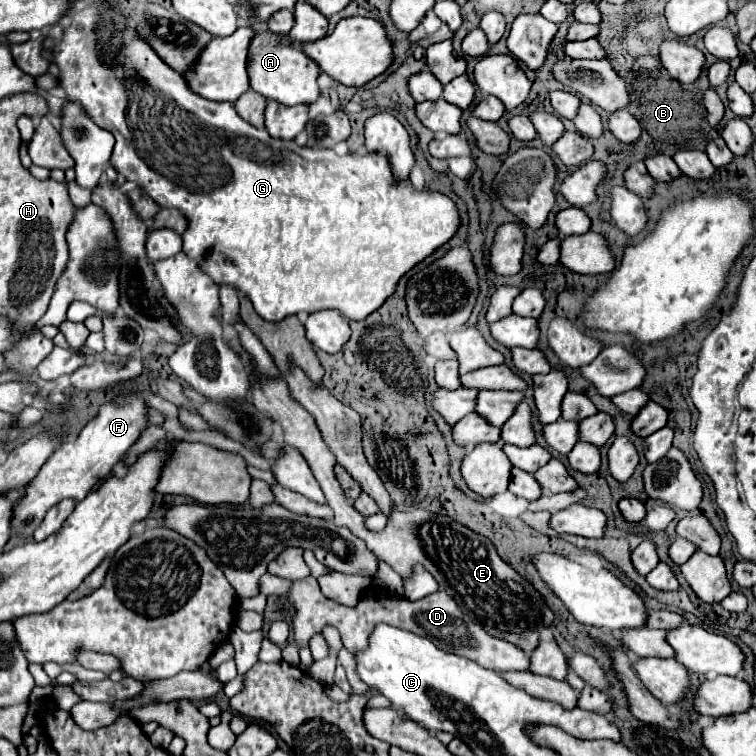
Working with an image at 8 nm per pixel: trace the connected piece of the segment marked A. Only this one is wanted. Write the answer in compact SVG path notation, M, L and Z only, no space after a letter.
M270 30L254 32L250 40L250 58L248 58L248 72L250 72L250 88L262 94L268 100L278 100L280 104L294 106L294 104L312 104L320 90L318 90L318 74L320 68L314 64L306 52L298 44L292 44L286 36L274 36Z

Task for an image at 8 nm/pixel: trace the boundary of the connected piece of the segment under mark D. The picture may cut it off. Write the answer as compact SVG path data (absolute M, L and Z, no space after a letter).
M314 576L306 580L296 580L288 592L288 602L292 606L292 628L294 628L294 642L304 648L312 634L320 632L324 624L332 624L340 630L342 642L350 652L362 652L370 642L370 632L374 632L374 624L390 624L402 630L416 632L418 636L426 636L438 648L460 654L468 660L478 662L482 668L490 668L494 672L530 672L530 654L522 652L516 644L508 644L506 640L498 640L490 636L482 626L474 624L456 604L456 600L446 594L442 588L434 594L428 594L422 600L410 602L406 598L394 598L392 594L382 594L382 590L372 590L364 598L360 598L356 608L342 606L330 598L326 598Z

